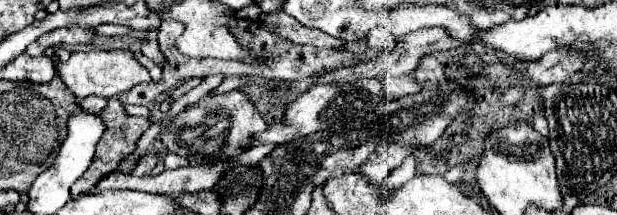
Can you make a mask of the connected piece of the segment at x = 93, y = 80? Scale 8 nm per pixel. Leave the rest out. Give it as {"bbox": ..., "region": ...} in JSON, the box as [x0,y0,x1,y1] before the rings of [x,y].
{"bbox":[55,51,151,97],"region":[[[75,51],[71,53],[69,61],[57,63],[55,73],[65,83],[65,87],[75,97],[89,97],[89,95],[101,95],[101,97],[115,97],[123,91],[129,91],[133,85],[151,81],[151,75],[145,67],[141,67],[131,51]]]}

